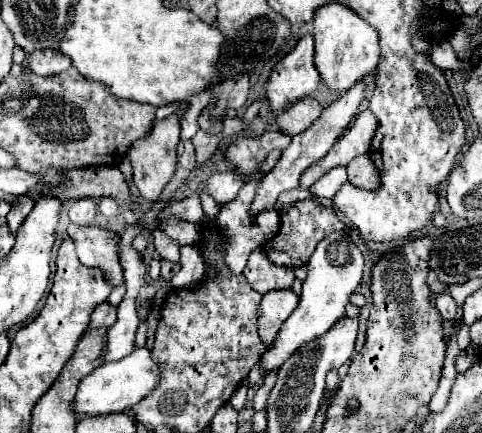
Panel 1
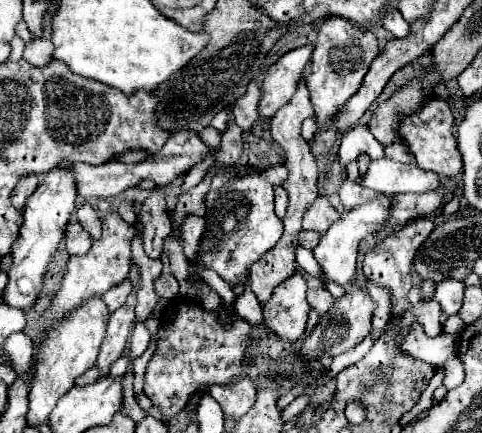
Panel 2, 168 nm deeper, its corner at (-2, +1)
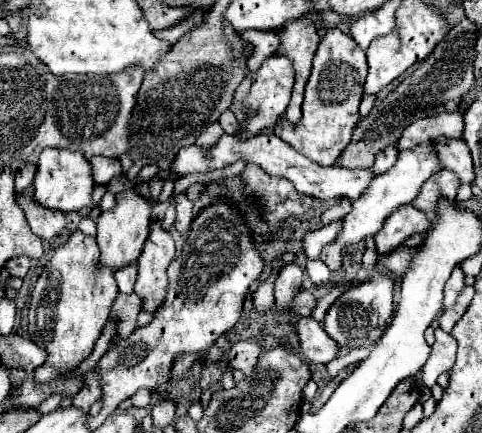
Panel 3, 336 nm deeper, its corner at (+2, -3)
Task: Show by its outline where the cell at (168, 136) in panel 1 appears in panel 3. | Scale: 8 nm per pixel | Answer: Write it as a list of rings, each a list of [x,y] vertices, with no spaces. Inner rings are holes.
[[[158,220],[150,222],[150,234],[138,258],[138,280],[134,292],[142,300],[142,310],[156,312],[166,300],[168,276],[166,270],[174,260],[174,240]]]

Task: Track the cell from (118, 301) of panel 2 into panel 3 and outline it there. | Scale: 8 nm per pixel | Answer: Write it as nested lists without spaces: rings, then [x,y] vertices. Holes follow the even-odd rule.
[[[136,264],[120,268],[114,274],[114,278],[116,278],[116,284],[118,284],[118,292],[120,294],[130,294],[132,288],[134,288],[134,282],[136,282]]]

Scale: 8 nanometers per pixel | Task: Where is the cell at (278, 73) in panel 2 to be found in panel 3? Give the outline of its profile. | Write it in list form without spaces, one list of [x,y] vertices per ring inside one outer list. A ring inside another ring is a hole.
[[[270,56],[268,60],[264,60],[260,70],[252,74],[252,88],[250,94],[246,96],[246,106],[250,106],[254,114],[252,116],[246,114],[246,122],[242,124],[242,132],[238,134],[238,138],[252,138],[262,130],[266,130],[268,126],[274,126],[288,106],[292,84],[294,84],[294,66],[288,60],[288,56]]]

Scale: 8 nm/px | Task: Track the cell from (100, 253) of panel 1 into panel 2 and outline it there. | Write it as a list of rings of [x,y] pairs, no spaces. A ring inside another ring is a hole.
[[[78,222],[66,224],[64,240],[66,240],[68,254],[74,254],[74,256],[84,256],[92,246],[92,238],[88,236],[88,232]]]

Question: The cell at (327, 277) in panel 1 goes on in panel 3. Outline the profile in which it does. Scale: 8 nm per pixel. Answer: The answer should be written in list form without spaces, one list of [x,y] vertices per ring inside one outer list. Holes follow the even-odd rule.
[[[424,142],[424,144],[416,146],[414,150],[404,150],[404,152],[400,152],[396,164],[394,164],[388,172],[378,174],[378,176],[372,180],[370,188],[366,188],[366,192],[364,192],[358,200],[352,202],[352,210],[350,210],[350,212],[346,214],[346,218],[342,220],[342,230],[340,230],[340,234],[338,234],[330,244],[326,244],[326,246],[322,248],[320,260],[322,260],[330,270],[334,270],[334,272],[340,270],[340,268],[342,268],[342,250],[344,250],[348,244],[356,244],[356,242],[360,242],[360,240],[366,240],[368,236],[376,236],[376,234],[382,230],[382,226],[384,226],[384,222],[388,220],[388,216],[390,216],[394,210],[398,210],[400,206],[410,204],[410,202],[416,198],[420,186],[430,178],[430,174],[438,172],[440,168],[442,168],[442,166],[438,164],[436,154],[434,154],[430,142]]]

